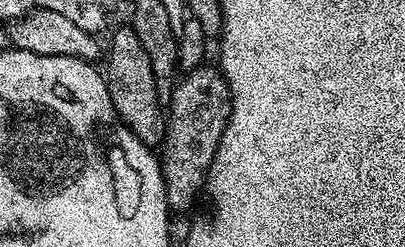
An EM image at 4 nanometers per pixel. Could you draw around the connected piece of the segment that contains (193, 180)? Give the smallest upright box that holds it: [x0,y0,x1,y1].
[159,66,229,212]

